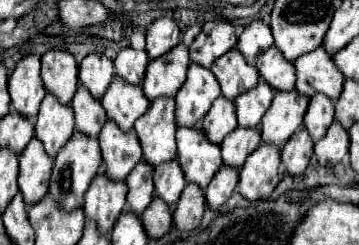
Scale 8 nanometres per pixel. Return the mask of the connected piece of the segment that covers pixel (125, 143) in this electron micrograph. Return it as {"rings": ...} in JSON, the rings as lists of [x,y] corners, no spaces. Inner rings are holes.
{"rings":[[[108,119],[98,135],[102,147],[102,159],[106,165],[106,175],[114,181],[124,181],[128,173],[142,159],[140,143],[136,133],[120,131],[112,119]]]}

